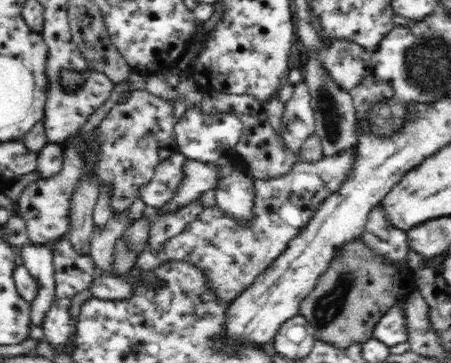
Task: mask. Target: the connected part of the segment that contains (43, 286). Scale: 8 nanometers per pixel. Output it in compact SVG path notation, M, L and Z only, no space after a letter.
M29 242L19 249L21 262L28 271L37 279L39 288L37 296L30 303L31 323L42 326L44 313L55 300L54 262L51 245L33 244Z

